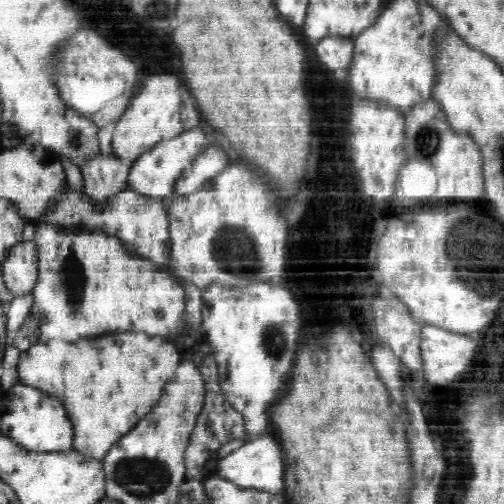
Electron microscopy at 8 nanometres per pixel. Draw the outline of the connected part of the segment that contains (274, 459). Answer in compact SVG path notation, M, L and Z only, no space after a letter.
M272 436L253 439L240 449L232 451L227 457L220 459L217 462L216 476L244 489L258 489L271 493L280 492L284 488L285 480L282 450Z

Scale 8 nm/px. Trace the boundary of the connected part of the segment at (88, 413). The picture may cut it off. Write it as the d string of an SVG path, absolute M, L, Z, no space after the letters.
M137 329L107 333L98 340L84 340L70 344L54 340L36 344L20 355L17 371L18 382L43 390L56 398L67 411L73 425L73 450L85 457L102 460L142 418L145 418L162 396L164 387L172 379L173 371L182 360L180 350L173 342Z

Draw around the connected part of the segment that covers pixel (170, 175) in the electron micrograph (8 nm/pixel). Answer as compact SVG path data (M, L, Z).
M191 128L167 141L160 141L154 149L143 153L138 160L132 163L128 176L128 187L137 193L160 197L165 201L169 200L171 196L174 196L173 186L176 184L176 179L199 154L209 147L208 144L210 144L210 140L208 140L206 132L200 128Z

